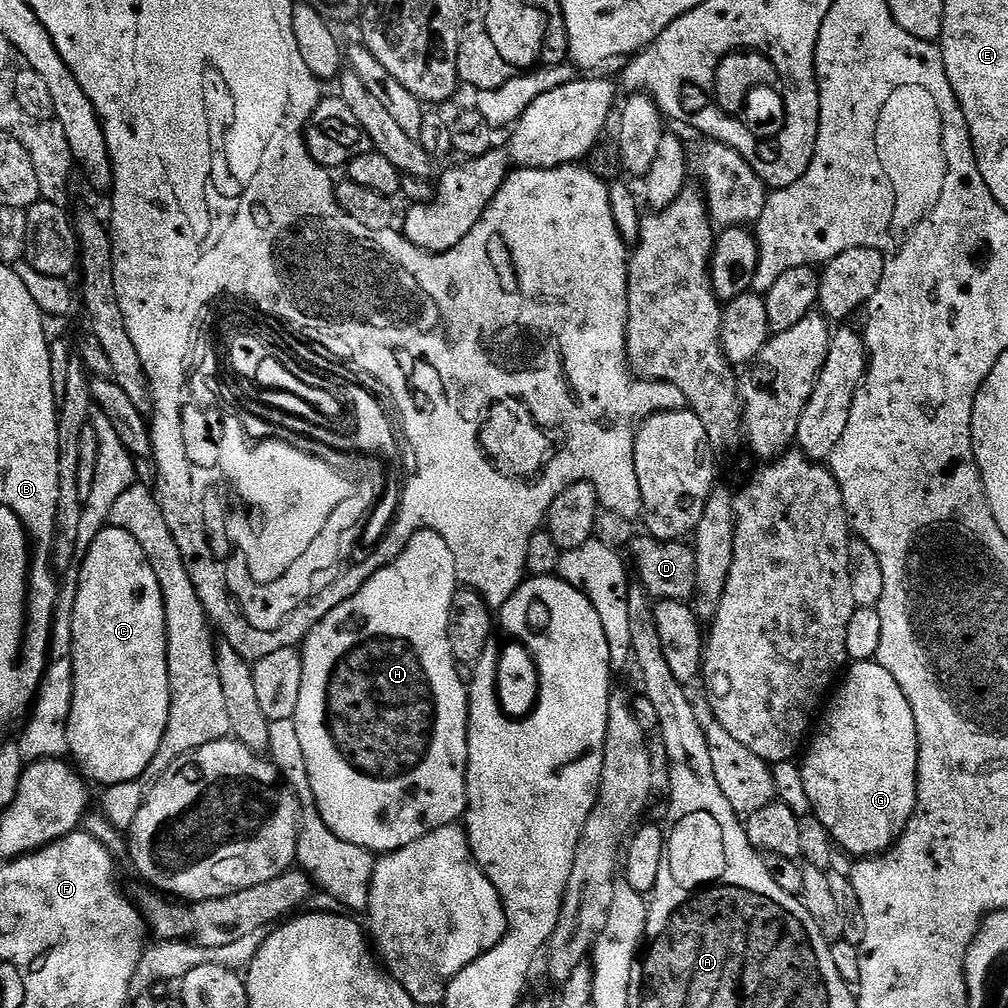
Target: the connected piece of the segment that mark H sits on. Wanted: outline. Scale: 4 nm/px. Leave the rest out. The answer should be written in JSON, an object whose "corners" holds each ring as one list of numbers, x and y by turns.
{"corners":[[421,527,414,534,414,538,410,538,408,544,401,547,398,558,390,561,386,567,375,572,366,583,358,589,346,602,342,602,342,606,338,606,334,610,330,610,330,614,326,614,326,618,322,618,322,622,318,622,318,626,314,626,311,632,304,637,302,645,302,682,299,691,296,715,296,729,298,730,298,742,302,742,302,754,306,754,306,766,310,774,310,786,314,790,314,798,316,799,316,809,320,812,320,817,326,822,326,826,330,826,330,830,334,830,334,834,338,834,338,838,342,838,346,842,350,842,354,846,364,848,367,852,373,854,387,854,394,850,402,850,402,846,410,846,410,842,418,842,418,838,422,838,426,834,430,834,434,830,438,830,447,824,457,823,468,811,468,791,466,790,466,770,468,769,468,694,469,689,466,687,466,680,460,677,461,669,458,667,454,654,450,650,450,634,448,627,450,626,450,602,454,598,454,594,458,591,458,581,456,579,456,567,454,566,454,554,450,554,450,546,446,546,446,538,442,538,442,534,438,534,434,528]]}

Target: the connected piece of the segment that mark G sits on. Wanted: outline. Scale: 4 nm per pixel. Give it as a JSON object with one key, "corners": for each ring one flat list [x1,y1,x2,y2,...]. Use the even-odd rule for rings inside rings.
{"corners":[[875,659,853,663,843,673,842,683,831,693,815,732,807,741,804,762,799,765,812,812,831,836,833,845,837,849,845,848,852,858,875,858,887,852,911,822,917,802,918,726,914,710,910,710,910,702,902,694,902,686]]}

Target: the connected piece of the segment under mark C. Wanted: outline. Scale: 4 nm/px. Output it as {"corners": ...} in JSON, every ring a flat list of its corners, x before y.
{"corners":[[104,527,98,534,98,538,94,538,94,542,88,547,88,551,83,553,79,564,74,618,72,619,72,629,74,630,74,642,72,643,74,698,70,706,66,748,69,753,72,751,73,758,71,757,71,759,74,761,75,767,89,781,97,780,100,786,140,780,147,773,154,754,158,754,158,746,162,746,162,734,166,734,166,722,170,718,172,691,170,690,170,677,168,677,166,610,164,609,164,599,162,598,162,586,158,586,158,574,154,574,154,566,150,566,150,562,146,558,146,550,142,550,142,546,138,546,138,538,134,538,134,534,130,534,121,528]]}

